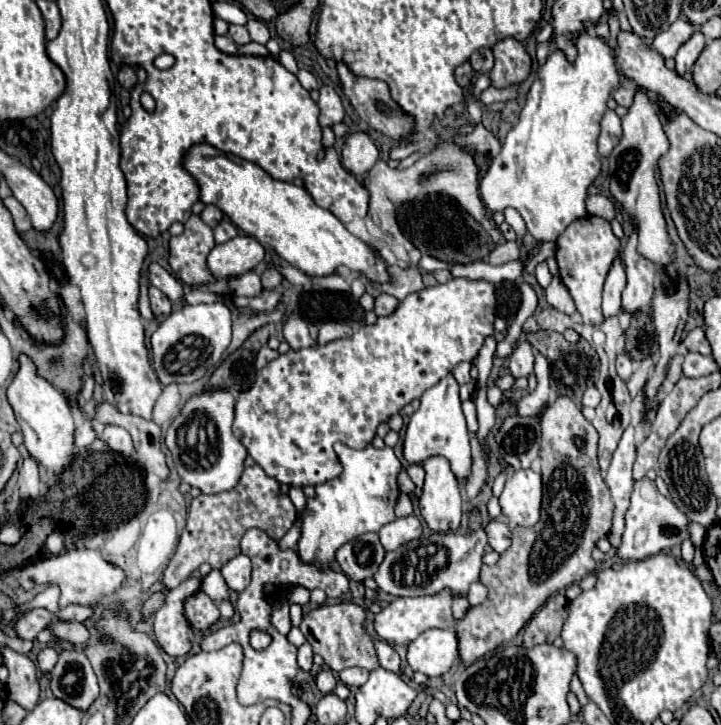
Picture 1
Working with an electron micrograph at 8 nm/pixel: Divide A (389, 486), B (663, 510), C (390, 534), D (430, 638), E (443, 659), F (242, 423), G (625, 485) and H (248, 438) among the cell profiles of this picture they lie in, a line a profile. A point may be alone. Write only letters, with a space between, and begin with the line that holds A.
A
B
C
D E
F H
G

